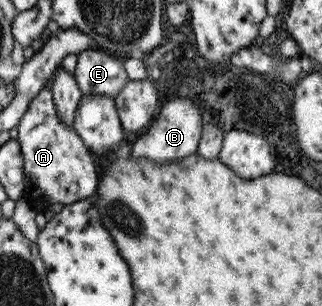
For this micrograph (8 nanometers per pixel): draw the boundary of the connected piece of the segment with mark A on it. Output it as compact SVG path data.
M47 87L32 97L16 127L23 162L23 194L28 201L43 197L41 200L46 200L48 206L53 203L72 204L94 193L98 180L96 161L74 129L58 118L52 93Z

